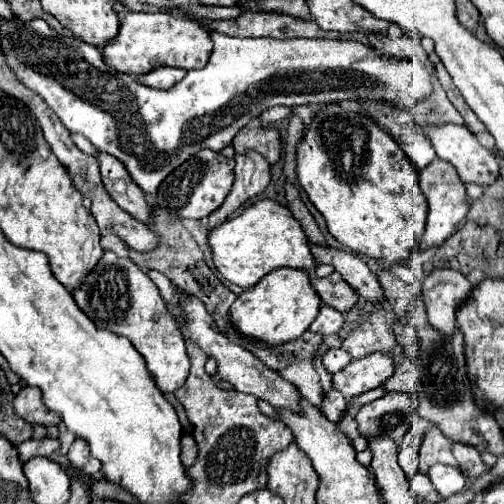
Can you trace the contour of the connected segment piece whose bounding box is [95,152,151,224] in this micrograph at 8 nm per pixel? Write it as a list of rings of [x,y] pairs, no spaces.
[[[97,152],[95,158],[99,160],[101,180],[109,196],[119,204],[119,208],[129,212],[139,222],[147,224],[151,218],[151,206],[147,204],[143,190],[131,180],[123,164],[119,164],[115,156],[107,156],[105,152]]]

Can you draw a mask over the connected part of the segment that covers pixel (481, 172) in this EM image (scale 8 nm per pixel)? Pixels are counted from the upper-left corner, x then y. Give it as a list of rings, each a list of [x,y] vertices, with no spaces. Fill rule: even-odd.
[[[441,124],[441,126],[427,126],[423,128],[423,134],[431,140],[437,156],[445,162],[451,162],[457,168],[457,174],[463,182],[487,186],[499,176],[499,164],[495,160],[495,152],[487,150],[485,146],[479,144],[475,134],[471,134],[465,126],[457,124]]]

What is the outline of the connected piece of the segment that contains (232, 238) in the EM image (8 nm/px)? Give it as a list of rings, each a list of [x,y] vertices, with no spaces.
[[[267,198],[257,200],[255,204],[247,206],[239,216],[227,218],[219,226],[211,228],[209,248],[213,252],[213,264],[217,272],[225,280],[241,288],[255,286],[265,274],[281,266],[303,270],[311,270],[315,266],[315,258],[309,250],[307,236],[301,224],[293,218],[287,206]]]

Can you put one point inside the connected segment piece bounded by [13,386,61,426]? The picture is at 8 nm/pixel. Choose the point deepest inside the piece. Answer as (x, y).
(28, 404)

